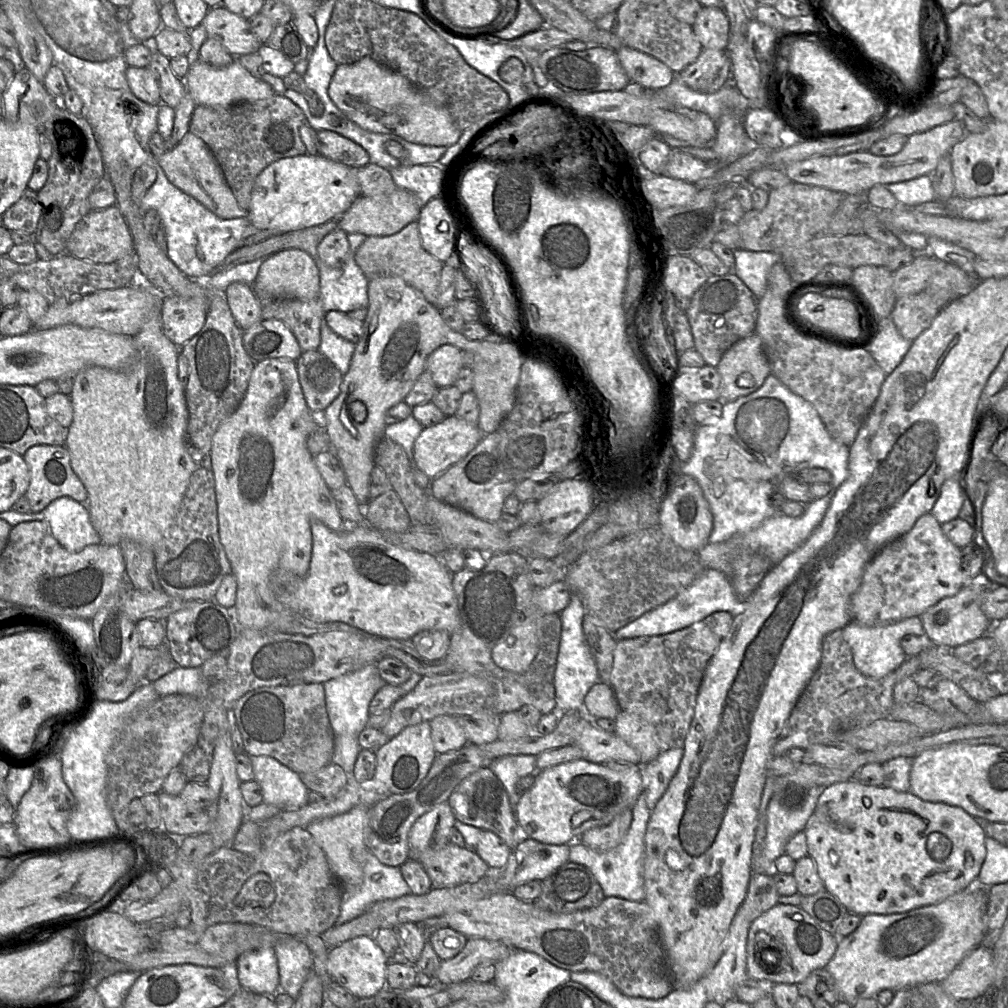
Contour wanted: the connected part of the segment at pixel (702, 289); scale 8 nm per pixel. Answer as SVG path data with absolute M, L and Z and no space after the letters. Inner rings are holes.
M734 273L726 275L711 275L693 294L686 309L691 332L694 340L694 349L703 357L705 364L716 367L725 352L737 341L755 333L758 316L758 298Z

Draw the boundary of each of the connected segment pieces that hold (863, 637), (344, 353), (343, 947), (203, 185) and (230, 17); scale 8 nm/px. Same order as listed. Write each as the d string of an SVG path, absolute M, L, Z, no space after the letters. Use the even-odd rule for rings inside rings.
M912 616L884 626L874 627L851 621L843 628L843 637L852 650L856 668L863 675L874 679L884 677L896 670L908 658L901 646L901 640L904 636L909 634L921 636L924 633L920 616Z
M325 316L320 326L320 337L318 350L335 364L342 375L346 374L350 367L355 344L333 332L327 325Z
M358 936L329 949L327 967L333 980L357 999L375 996L386 988L386 955L371 936Z
M157 130L150 136L149 147L168 180L216 216L222 219L246 216L238 206L215 156L202 139L188 131L176 146L167 149L166 140Z
M223 5L209 8L201 24L204 25L207 37L218 40L235 58L248 53L255 53L262 43L251 32L249 20L232 13Z

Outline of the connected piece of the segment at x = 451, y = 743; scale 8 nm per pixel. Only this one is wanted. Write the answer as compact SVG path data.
M438 716L429 723L434 749L437 754L455 751L469 743L464 730L454 716Z

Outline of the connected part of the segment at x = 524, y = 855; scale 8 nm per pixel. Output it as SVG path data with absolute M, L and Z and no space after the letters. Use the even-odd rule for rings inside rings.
M527 838L522 841L516 850L512 852L507 865L502 869L505 878L505 888L511 892L532 880L545 880L552 872L569 861L570 844L545 844L534 839Z

